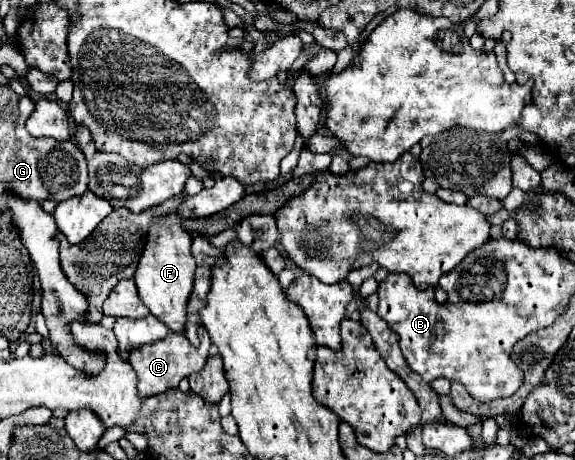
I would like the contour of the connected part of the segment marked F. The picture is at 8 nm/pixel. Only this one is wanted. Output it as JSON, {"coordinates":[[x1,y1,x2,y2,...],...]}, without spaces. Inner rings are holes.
{"coordinates":[[176,212,156,216,150,224,144,252,140,256,140,264,134,276,142,302,148,306,148,310,156,318,160,318,174,332,184,330,186,302,188,302,188,296,192,292,192,282,194,282,196,262,192,258,190,244,192,244,192,236,184,230,182,218]]}

